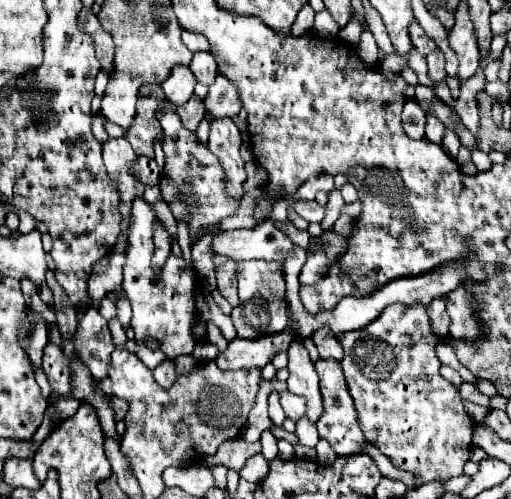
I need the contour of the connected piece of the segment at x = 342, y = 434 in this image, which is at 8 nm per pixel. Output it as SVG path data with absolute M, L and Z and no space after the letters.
M334 358L328 360L318 360L316 362L316 372L320 376L320 392L324 400L324 414L316 422L320 438L326 438L332 450L340 456L348 456L350 452L362 452L370 442L366 436L362 436L362 428L358 428L358 412L354 408L354 400L350 400L350 392L346 388L346 378L342 372L342 364Z

